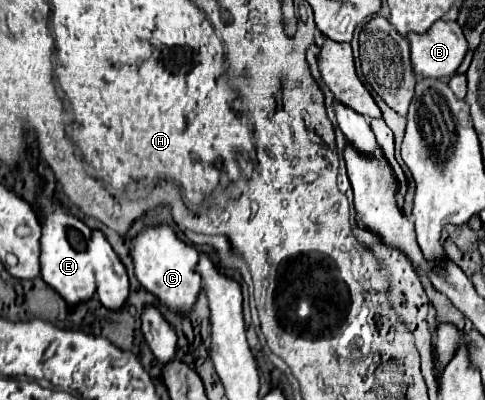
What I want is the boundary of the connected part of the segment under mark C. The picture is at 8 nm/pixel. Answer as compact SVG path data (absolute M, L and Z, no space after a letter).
M169 226L143 228L133 240L133 264L135 276L141 286L159 298L161 304L171 308L175 314L189 314L201 292L201 274L197 274L199 252L189 248L177 238Z

